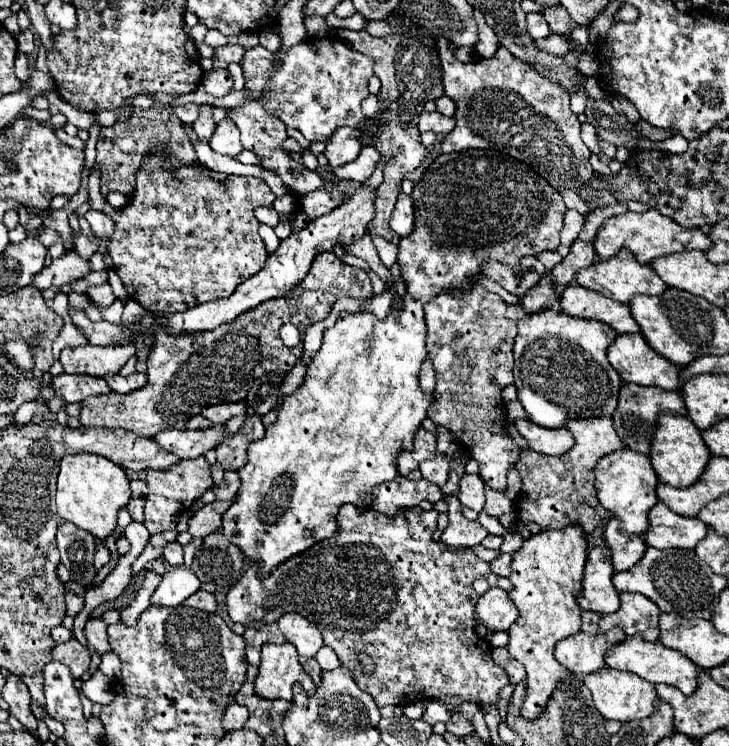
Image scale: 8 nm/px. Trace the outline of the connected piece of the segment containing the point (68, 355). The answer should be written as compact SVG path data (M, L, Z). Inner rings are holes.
M87 344L81 348L65 348L59 362L67 374L89 374L101 378L105 374L119 374L133 354L135 344L125 344L119 348Z

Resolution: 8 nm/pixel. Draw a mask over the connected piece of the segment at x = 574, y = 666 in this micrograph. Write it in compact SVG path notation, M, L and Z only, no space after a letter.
M613 628L597 636L579 632L557 642L555 658L569 672L577 676L587 676L591 672L605 668L605 652L623 640L625 640L625 634L619 628Z

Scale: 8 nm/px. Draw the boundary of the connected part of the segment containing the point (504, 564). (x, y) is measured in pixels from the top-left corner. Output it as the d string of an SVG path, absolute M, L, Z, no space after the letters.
M501 554L499 558L495 558L495 560L491 562L493 572L497 572L497 574L501 574L501 576L511 576L511 560L513 560L511 554Z

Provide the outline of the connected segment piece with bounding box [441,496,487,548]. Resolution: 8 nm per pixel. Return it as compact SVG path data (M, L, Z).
M457 496L447 498L447 514L449 514L449 526L443 530L441 540L451 546L477 546L487 536L487 530L477 520L467 520L461 514L461 504Z

